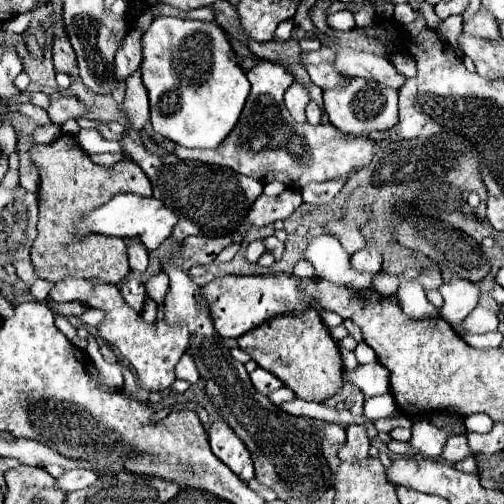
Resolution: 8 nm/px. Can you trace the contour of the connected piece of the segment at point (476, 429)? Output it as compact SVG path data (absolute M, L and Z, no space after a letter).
M477 413L471 417L465 417L465 427L467 427L467 431L473 431L473 433L489 433L493 427L493 421L491 421L491 417Z

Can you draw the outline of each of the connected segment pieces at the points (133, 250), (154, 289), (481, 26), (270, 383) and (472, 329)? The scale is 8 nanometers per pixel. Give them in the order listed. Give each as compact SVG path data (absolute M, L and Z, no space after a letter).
M129 241L127 245L127 253L129 253L129 265L131 265L131 271L137 271L137 273L143 273L147 269L147 249L143 243L137 243L137 241Z
M157 273L153 275L151 279L145 281L145 289L147 289L147 297L153 299L157 305L163 303L163 297L167 293L167 285L169 285L169 279L165 273Z
M481 7L473 17L463 21L463 33L475 35L481 39L499 39L501 37L495 17L491 17L491 13L485 7Z
M257 367L257 369L251 373L251 381L253 381L253 387L255 387L257 391L267 391L267 393L283 387L283 383L281 383L275 375L271 375L269 371L265 371L265 369L261 369L261 367Z
M475 307L463 319L463 325L465 325L467 333L489 333L489 331L495 331L497 323L499 323L497 315L491 309L485 309L485 307Z

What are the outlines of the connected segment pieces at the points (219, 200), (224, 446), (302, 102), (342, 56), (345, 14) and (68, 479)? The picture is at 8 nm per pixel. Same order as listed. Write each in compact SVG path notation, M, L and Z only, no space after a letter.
M137 69L133 75L127 77L127 93L125 93L125 115L131 121L129 129L125 131L127 139L123 141L125 153L145 171L153 185L153 197L163 201L165 207L179 213L179 221L171 231L171 239L181 245L187 237L203 235L203 237L221 237L235 233L249 209L251 201L255 201L263 193L263 183L255 181L251 177L239 175L227 167L215 167L199 161L183 161L175 155L171 155L171 163L159 163L157 161L157 147L145 147L143 145L143 125L149 119L149 99L147 89L141 85L141 71Z
M219 419L209 427L209 443L211 451L241 479L249 481L255 477L251 455L239 435L227 425L227 421Z
M293 83L287 87L285 105L287 105L287 109L295 121L299 121L299 123L305 121L305 107L309 101L311 101L311 97L309 97L309 89L305 85Z
M347 47L337 49L335 69L341 75L365 77L377 83L385 83L393 89L399 89L405 81L405 77L395 71L395 67L389 63L387 57L379 57L379 55L371 55L371 53L363 53Z
M337 11L327 17L327 23L333 31L351 31L355 27L355 17L351 11Z
M65 471L57 479L57 489L63 489L65 493L69 493L69 491L85 489L85 487L93 485L95 481L97 481L97 473L71 473L71 471Z

